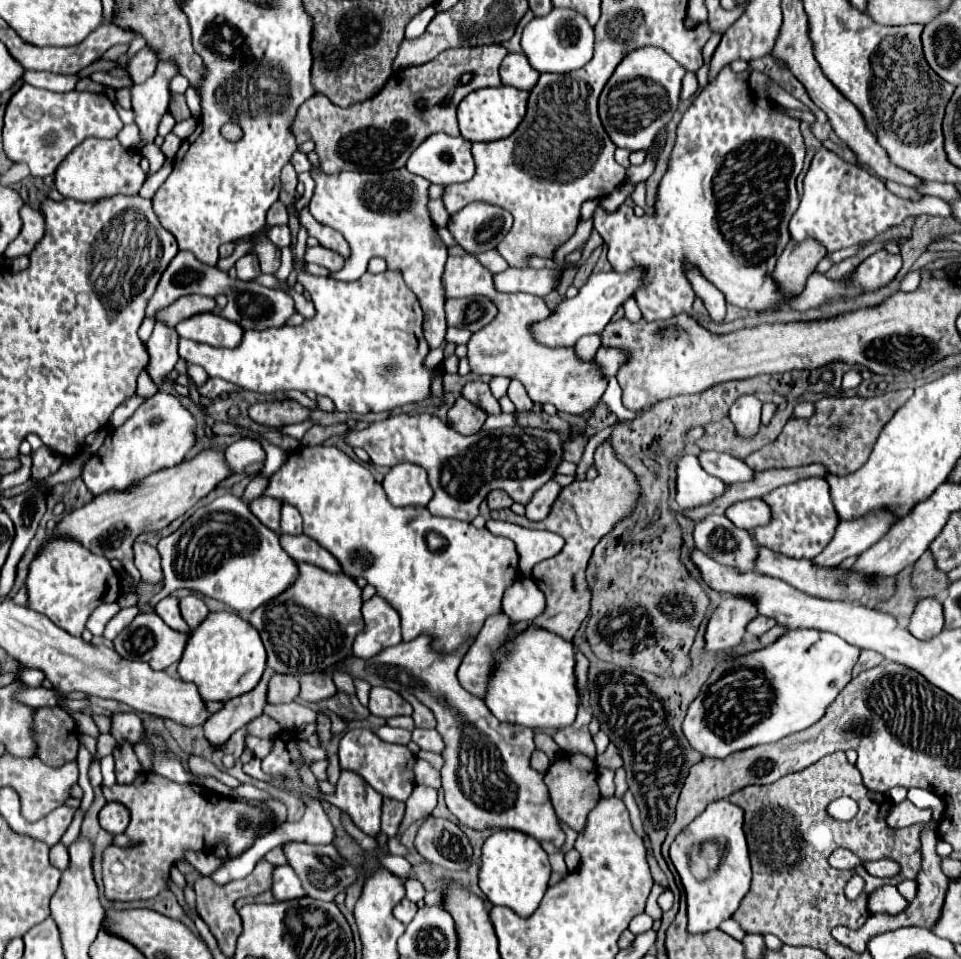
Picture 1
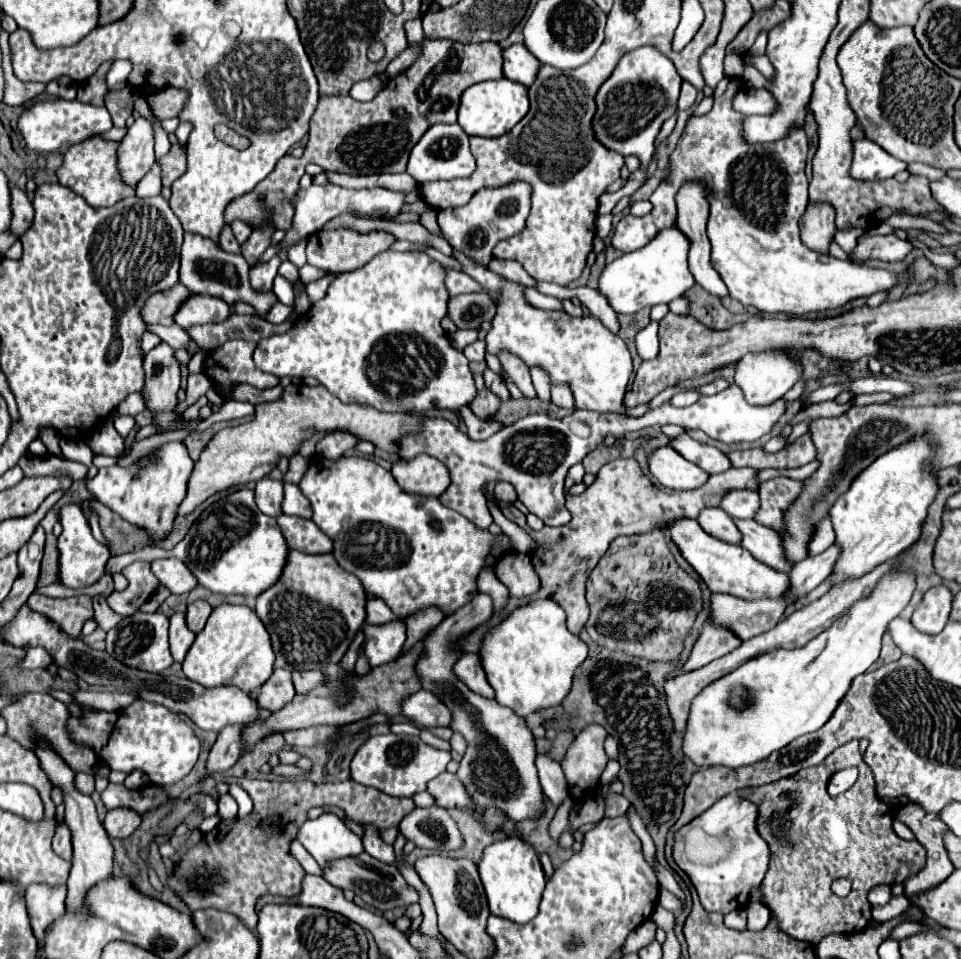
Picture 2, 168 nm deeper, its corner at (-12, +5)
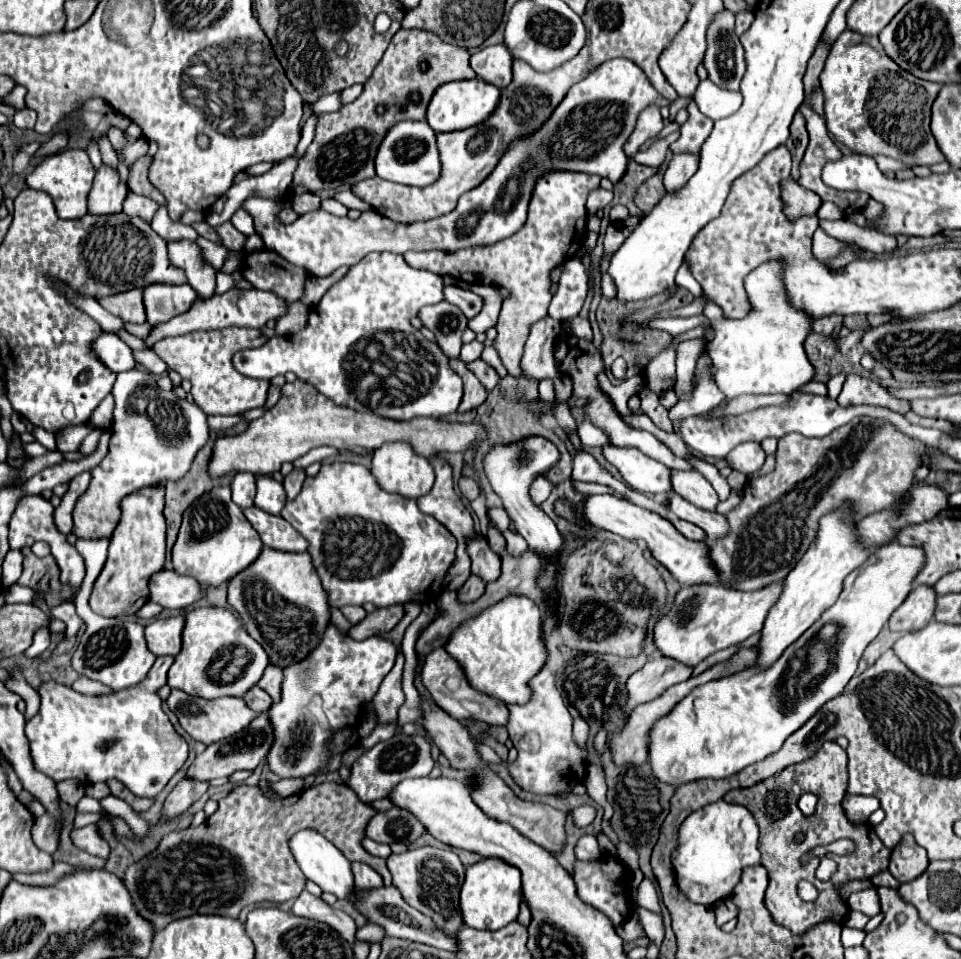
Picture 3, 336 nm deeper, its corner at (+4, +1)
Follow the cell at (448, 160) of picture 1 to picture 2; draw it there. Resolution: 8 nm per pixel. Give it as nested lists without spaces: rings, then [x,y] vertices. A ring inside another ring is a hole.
[[[432,124],[418,140],[418,144],[412,148],[406,172],[416,182],[430,182],[430,180],[464,178],[464,176],[470,176],[474,168],[476,168],[476,162],[468,148],[468,134],[464,134],[458,124]]]

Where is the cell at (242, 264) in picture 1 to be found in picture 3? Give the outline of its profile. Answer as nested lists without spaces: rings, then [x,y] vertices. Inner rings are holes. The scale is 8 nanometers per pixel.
[[[232,288],[224,294],[218,294],[218,296],[208,298],[208,300],[196,300],[192,304],[192,308],[188,312],[184,312],[182,316],[176,316],[164,324],[154,326],[152,334],[144,342],[146,342],[146,346],[152,346],[154,342],[158,342],[166,336],[180,336],[180,334],[188,334],[188,332],[196,332],[196,330],[214,330],[214,328],[228,328],[228,326],[260,328],[268,320],[280,318],[284,312],[286,312],[286,300],[280,296],[274,298],[272,292],[264,292],[258,288],[252,288],[252,290]]]

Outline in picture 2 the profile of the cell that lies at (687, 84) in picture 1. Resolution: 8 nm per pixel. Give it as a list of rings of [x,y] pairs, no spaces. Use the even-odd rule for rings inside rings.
[[[688,82],[682,84],[682,90],[680,90],[680,98],[678,98],[678,110],[686,110],[694,104],[696,100],[696,88],[690,86]]]

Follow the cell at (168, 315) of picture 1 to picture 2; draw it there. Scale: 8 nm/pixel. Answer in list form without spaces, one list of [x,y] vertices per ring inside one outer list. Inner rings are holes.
[[[176,284],[168,290],[156,292],[146,300],[140,314],[146,322],[168,326],[168,324],[172,324],[172,316],[176,312],[176,308],[188,298],[188,294],[190,294],[188,288],[184,288],[182,284]]]

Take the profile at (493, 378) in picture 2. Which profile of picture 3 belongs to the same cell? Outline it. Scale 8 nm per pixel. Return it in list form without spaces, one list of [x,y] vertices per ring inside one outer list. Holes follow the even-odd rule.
[[[474,360],[474,362],[466,364],[466,366],[476,374],[476,378],[484,384],[484,388],[486,388],[488,392],[492,392],[492,388],[496,388],[496,384],[498,384],[498,374],[496,374],[486,362]]]

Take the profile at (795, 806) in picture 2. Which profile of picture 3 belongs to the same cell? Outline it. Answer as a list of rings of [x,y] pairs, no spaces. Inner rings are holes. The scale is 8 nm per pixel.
[[[828,742],[824,744],[812,758],[788,766],[780,774],[762,780],[750,788],[742,790],[730,790],[724,800],[732,804],[750,806],[752,816],[756,818],[756,824],[760,828],[760,854],[762,854],[762,866],[768,870],[768,888],[764,894],[764,904],[772,916],[772,920],[784,928],[788,928],[794,934],[806,934],[812,926],[836,920],[838,924],[844,922],[844,916],[848,916],[848,906],[844,904],[844,898],[840,896],[840,888],[852,880],[870,880],[876,874],[888,870],[890,850],[880,842],[874,828],[870,824],[854,824],[848,820],[842,800],[846,796],[848,786],[848,770],[846,770],[846,752],[836,744]],[[806,792],[812,792],[818,796],[816,814],[804,816],[798,808],[798,798]],[[796,834],[804,834],[802,842],[796,840]],[[838,838],[850,838],[856,842],[856,852],[844,858],[836,858],[838,872],[832,876],[830,882],[818,882],[814,872],[820,864],[820,858],[810,858],[806,864],[802,864],[802,856],[814,850],[816,846],[826,846]],[[808,880],[812,882],[820,896],[814,902],[804,902],[796,886],[798,882]]]

